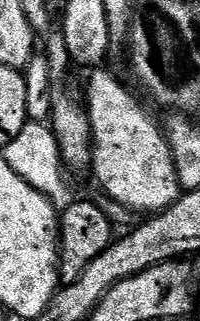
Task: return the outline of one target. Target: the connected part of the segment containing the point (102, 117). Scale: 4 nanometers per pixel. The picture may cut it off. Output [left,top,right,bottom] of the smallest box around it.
[85,67,181,214]

